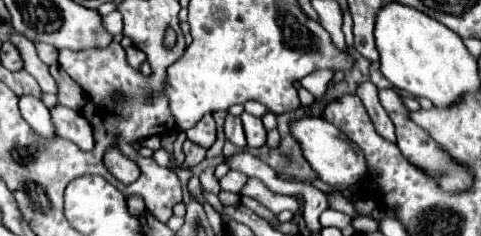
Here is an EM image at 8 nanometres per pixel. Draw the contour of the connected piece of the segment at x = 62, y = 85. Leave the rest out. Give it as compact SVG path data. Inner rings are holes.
M57 64L51 66L49 72L51 72L51 76L57 82L57 100L63 106L69 106L73 110L81 110L83 104L85 104L85 94L77 86L77 82L73 82L73 78L61 66L57 66Z

